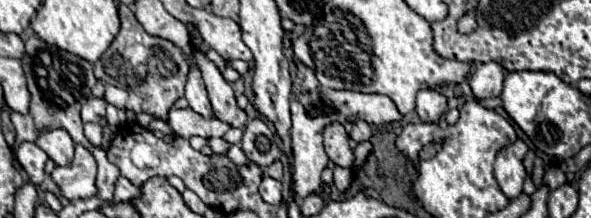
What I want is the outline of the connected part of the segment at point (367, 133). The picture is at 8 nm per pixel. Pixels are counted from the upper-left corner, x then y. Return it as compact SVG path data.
M356 120L352 124L352 132L350 132L350 138L352 140L364 142L364 140L370 140L370 136L372 136L372 130L370 130L370 126L364 120Z

